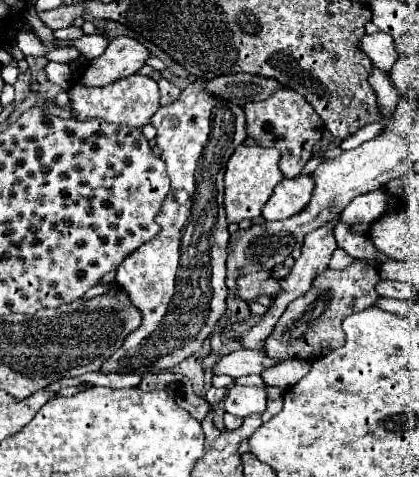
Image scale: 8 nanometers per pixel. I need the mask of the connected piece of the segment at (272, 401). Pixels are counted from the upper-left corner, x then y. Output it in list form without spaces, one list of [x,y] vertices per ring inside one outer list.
[[[268,386],[267,389],[267,407],[261,415],[263,423],[268,422],[272,416],[278,414],[283,407],[284,391],[276,386]]]

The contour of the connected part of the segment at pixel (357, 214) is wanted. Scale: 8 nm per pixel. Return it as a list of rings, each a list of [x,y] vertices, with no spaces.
[[[382,190],[376,192],[368,192],[362,196],[356,196],[340,214],[340,222],[346,224],[356,224],[356,222],[364,222],[364,224],[372,224],[374,220],[378,220],[384,210],[388,206],[388,198]]]

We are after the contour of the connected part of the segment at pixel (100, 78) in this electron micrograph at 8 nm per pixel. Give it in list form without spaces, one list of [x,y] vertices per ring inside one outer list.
[[[116,36],[110,40],[102,56],[90,60],[84,70],[84,82],[88,82],[88,86],[104,86],[132,76],[146,64],[148,58],[150,50],[144,44],[130,36]]]

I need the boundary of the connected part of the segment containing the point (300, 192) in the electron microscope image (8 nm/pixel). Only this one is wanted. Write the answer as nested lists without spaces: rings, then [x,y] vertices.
[[[312,174],[298,176],[292,180],[284,178],[274,188],[274,194],[268,200],[268,204],[264,206],[262,216],[266,220],[286,220],[286,218],[302,212],[312,198],[312,190],[314,190]]]

